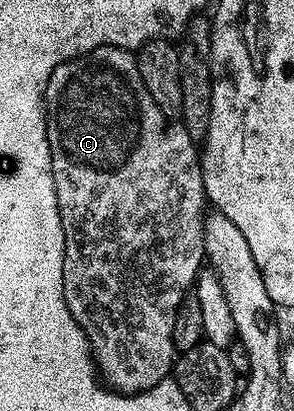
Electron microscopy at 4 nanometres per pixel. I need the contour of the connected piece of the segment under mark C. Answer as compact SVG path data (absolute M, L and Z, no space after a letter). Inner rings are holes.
M97 47L87 55L79 55L77 59L61 63L48 81L44 102L46 132L52 157L52 177L56 185L56 201L64 225L64 301L74 320L84 329L99 376L115 391L123 393L151 391L161 379L171 374L176 362L172 337L176 313L182 300L193 288L194 280L198 278L199 270L206 257L204 216L208 211L208 200L202 180L199 148L181 122L167 117L160 109L160 105L152 101L152 93L148 93L140 77L137 58L129 50L121 47Z

